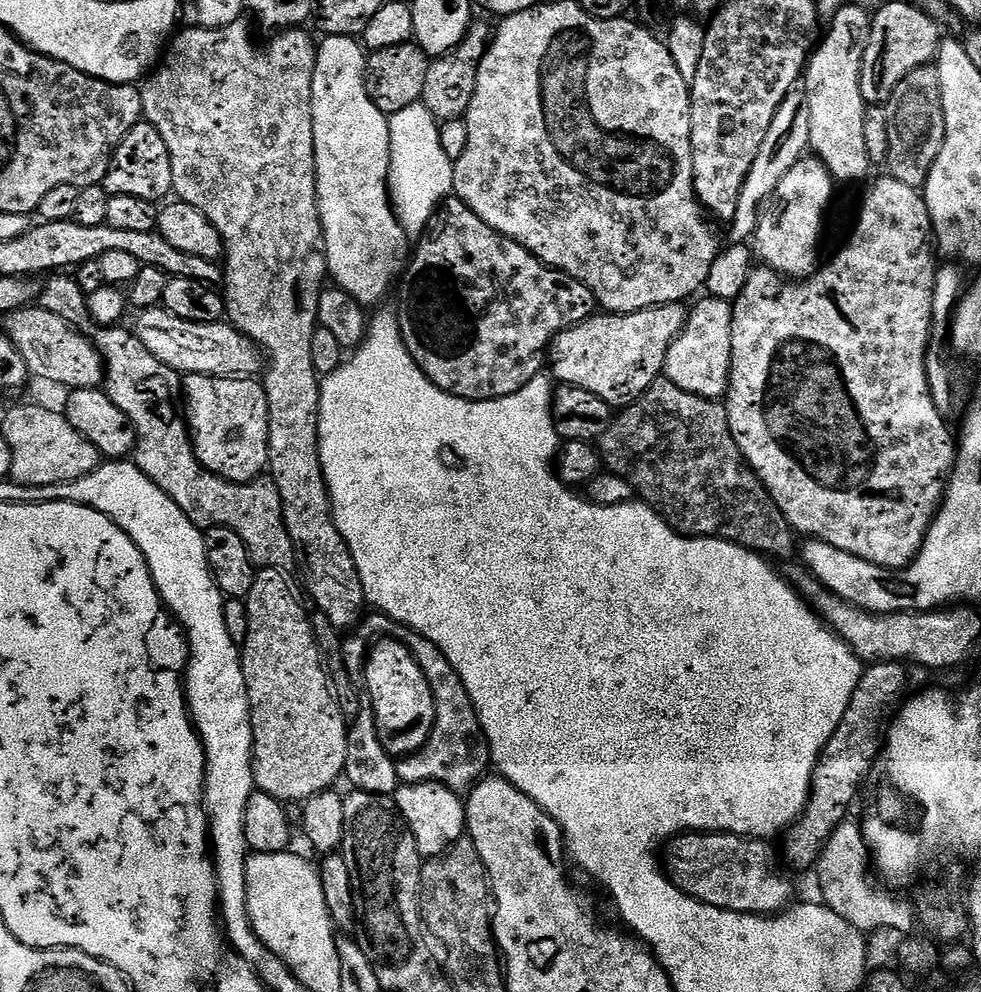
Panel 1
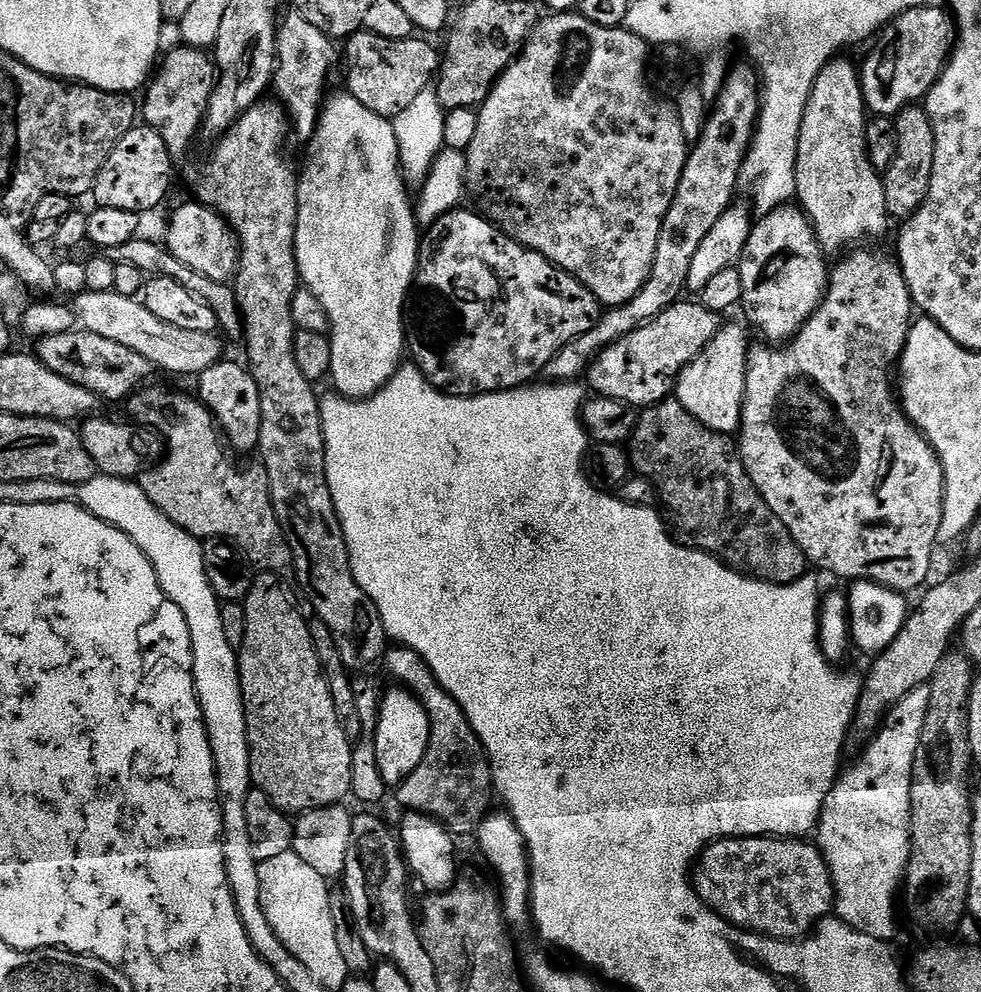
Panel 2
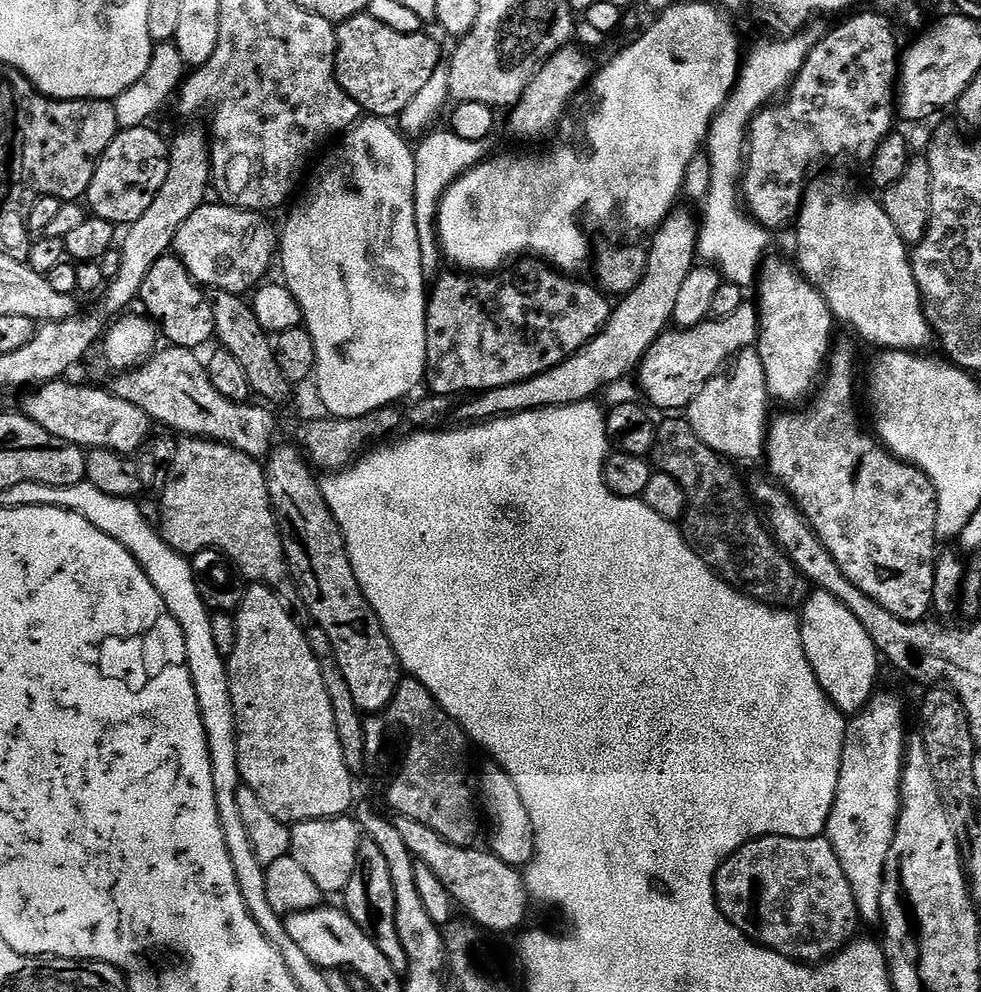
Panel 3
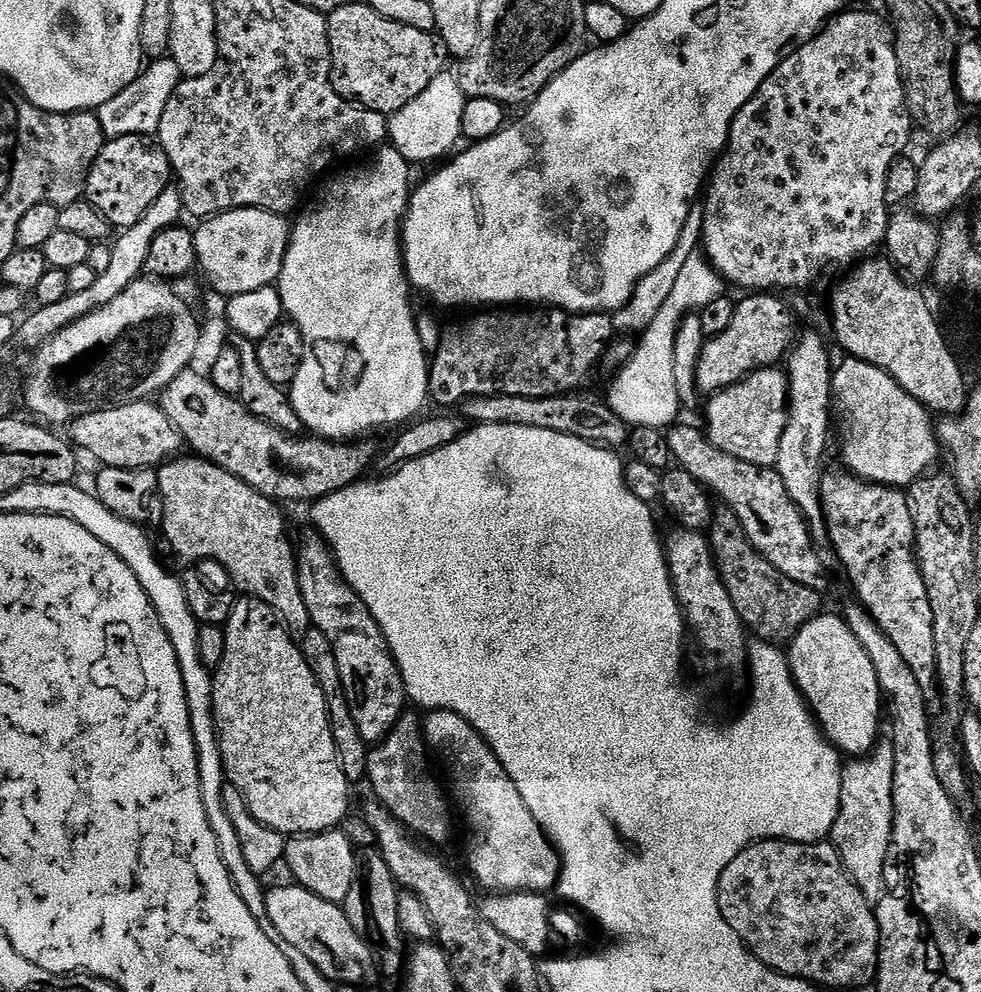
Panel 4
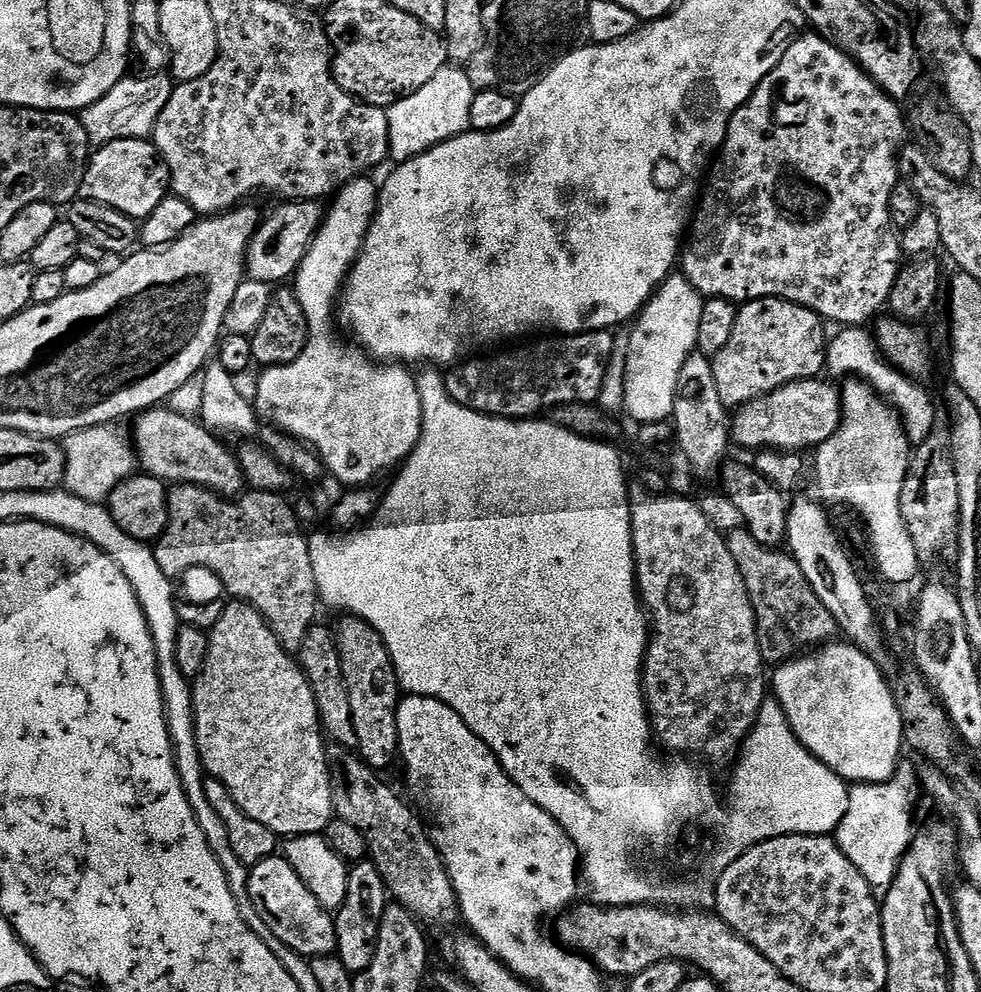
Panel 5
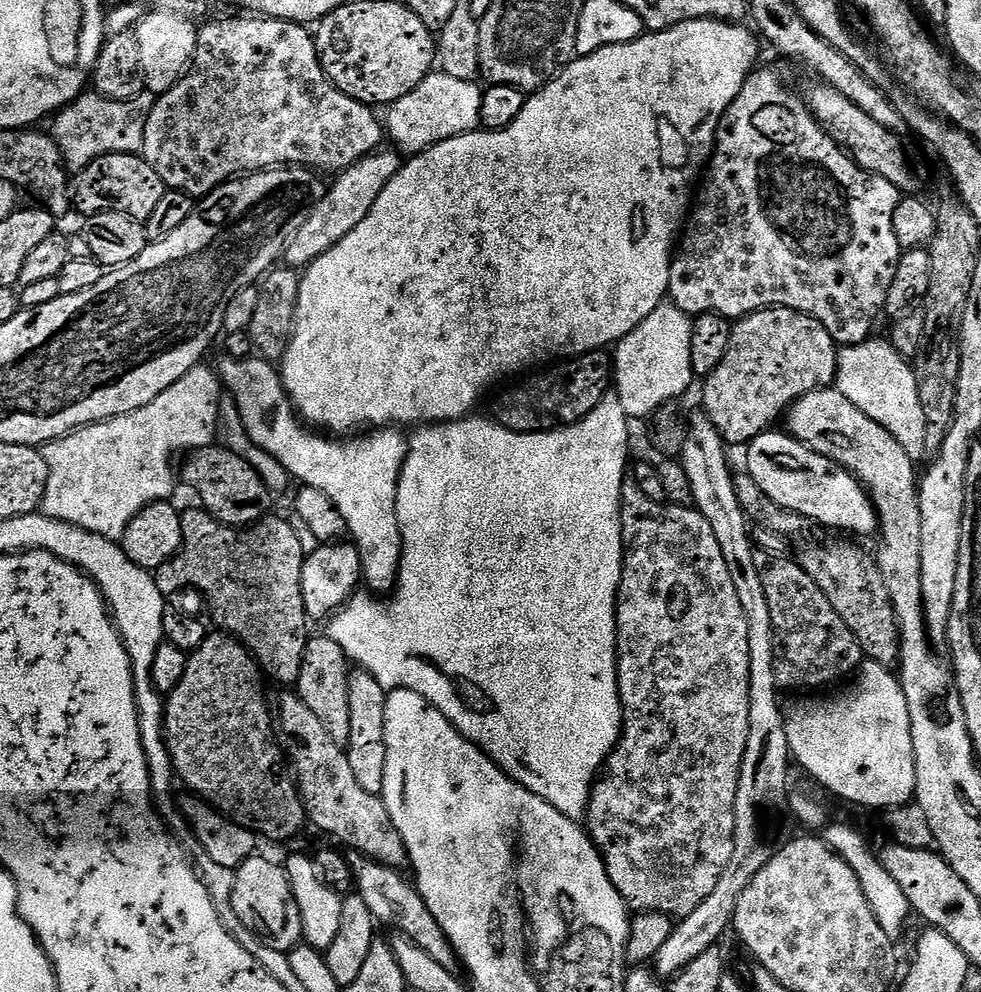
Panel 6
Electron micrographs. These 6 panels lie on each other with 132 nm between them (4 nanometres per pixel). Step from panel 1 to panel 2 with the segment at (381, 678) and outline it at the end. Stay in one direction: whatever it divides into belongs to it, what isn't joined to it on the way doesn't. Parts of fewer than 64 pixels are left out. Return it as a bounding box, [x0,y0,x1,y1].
[375,688,430,788]

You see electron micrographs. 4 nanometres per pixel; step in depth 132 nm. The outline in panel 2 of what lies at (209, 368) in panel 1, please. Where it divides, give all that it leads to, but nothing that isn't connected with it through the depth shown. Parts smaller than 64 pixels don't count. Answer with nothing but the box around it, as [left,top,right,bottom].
[74,290,222,378]

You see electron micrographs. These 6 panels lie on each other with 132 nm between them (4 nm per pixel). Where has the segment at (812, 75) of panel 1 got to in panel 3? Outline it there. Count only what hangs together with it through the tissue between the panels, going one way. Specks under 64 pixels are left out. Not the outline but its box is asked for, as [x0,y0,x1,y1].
[794,176,934,353]

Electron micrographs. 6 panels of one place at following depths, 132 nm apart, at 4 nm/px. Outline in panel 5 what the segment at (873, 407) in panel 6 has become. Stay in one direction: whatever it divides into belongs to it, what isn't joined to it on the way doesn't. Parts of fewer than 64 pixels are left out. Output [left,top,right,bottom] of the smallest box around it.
[826,326,936,446]

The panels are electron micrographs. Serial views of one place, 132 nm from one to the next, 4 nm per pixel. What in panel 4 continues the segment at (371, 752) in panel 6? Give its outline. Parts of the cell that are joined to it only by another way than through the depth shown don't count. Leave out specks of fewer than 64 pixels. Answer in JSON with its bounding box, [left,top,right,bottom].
[295,535,406,746]

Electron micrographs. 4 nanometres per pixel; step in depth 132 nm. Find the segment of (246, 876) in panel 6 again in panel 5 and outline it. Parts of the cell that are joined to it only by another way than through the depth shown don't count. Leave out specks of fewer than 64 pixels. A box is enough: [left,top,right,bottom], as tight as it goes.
[246,854,334,958]

